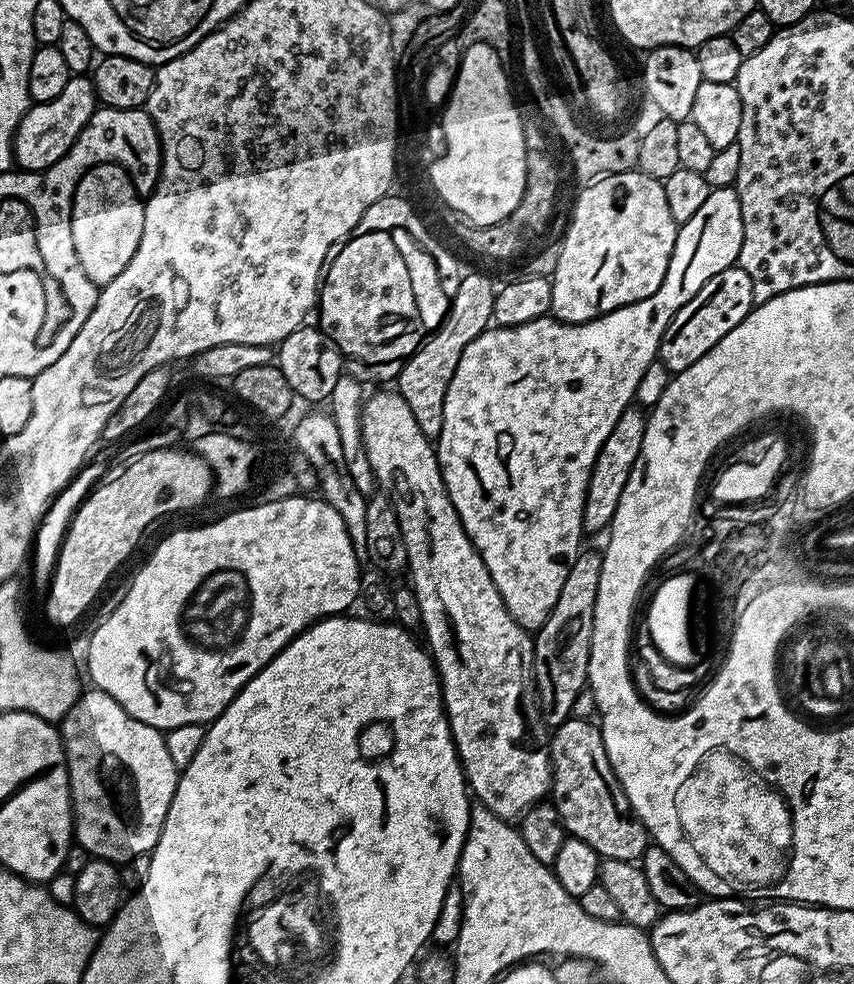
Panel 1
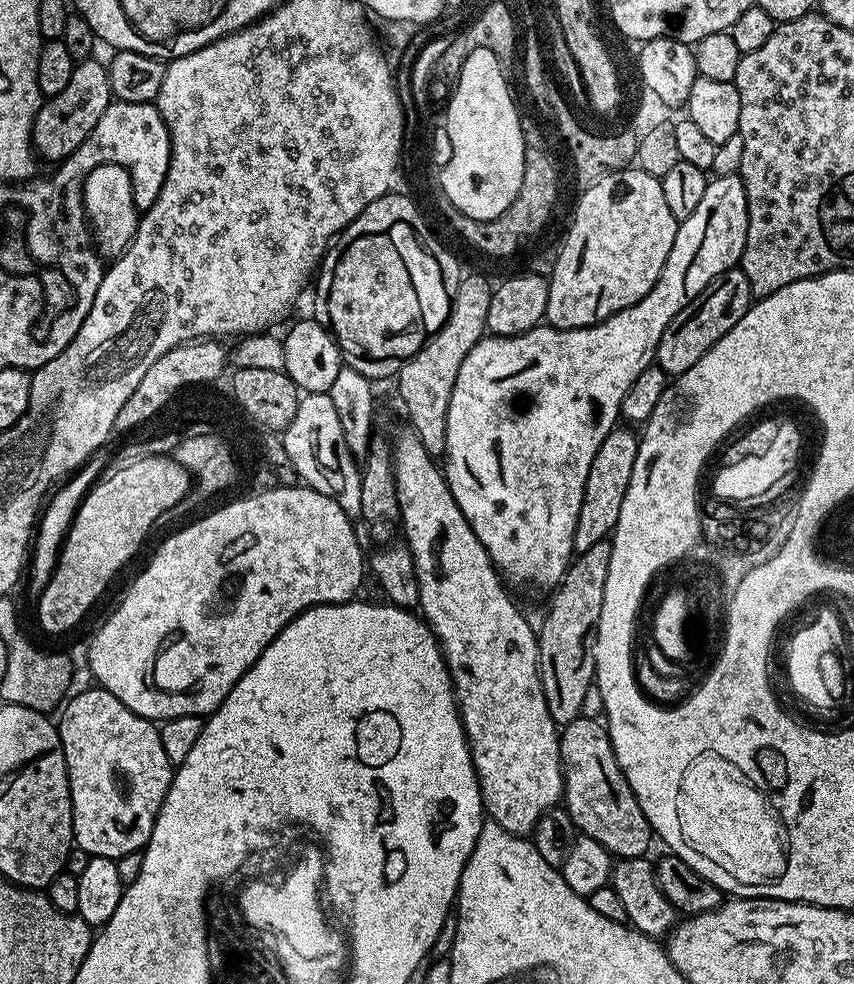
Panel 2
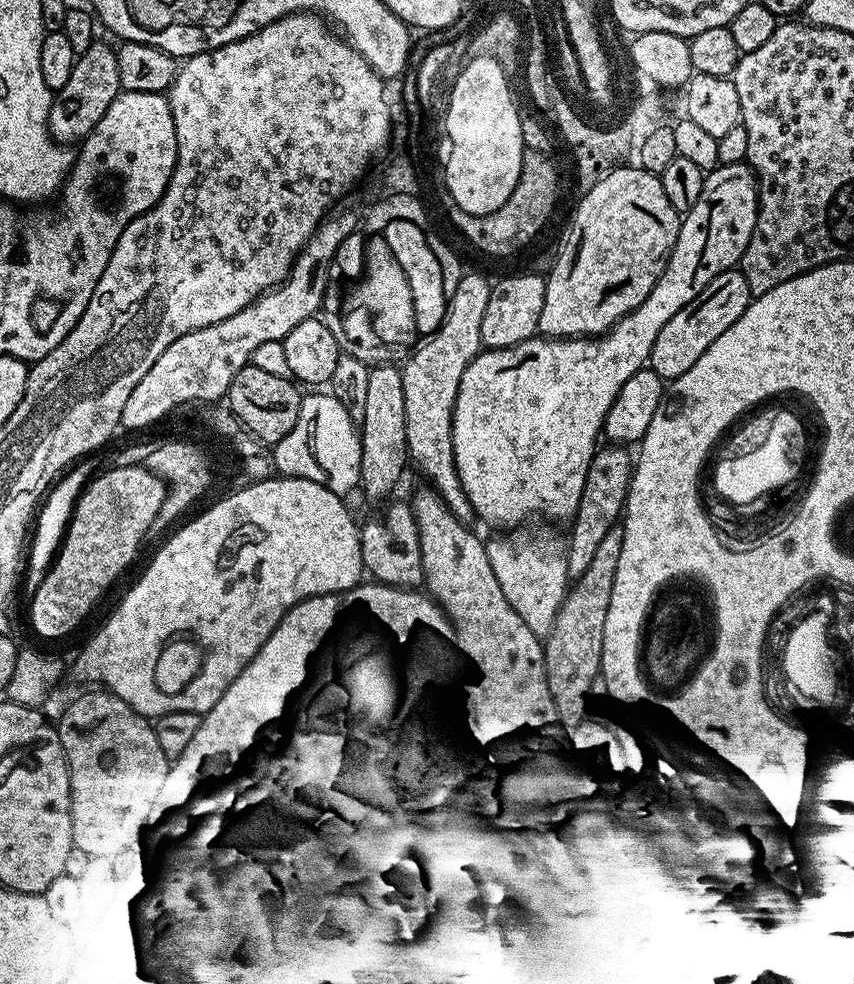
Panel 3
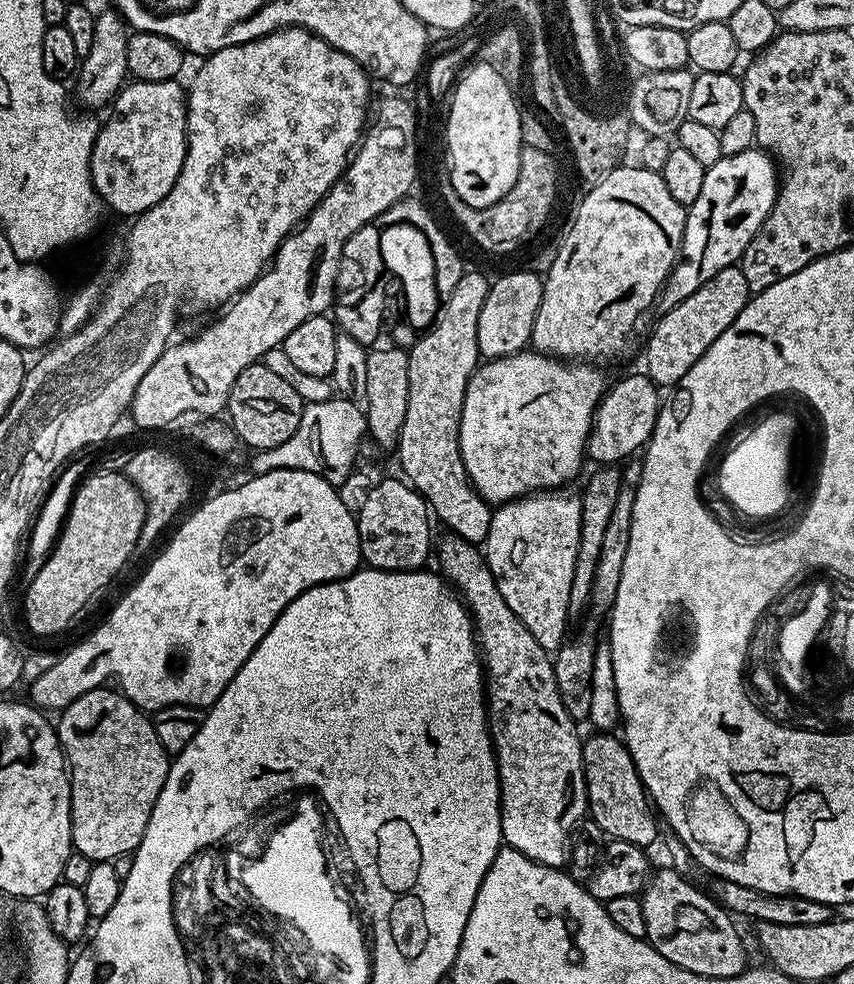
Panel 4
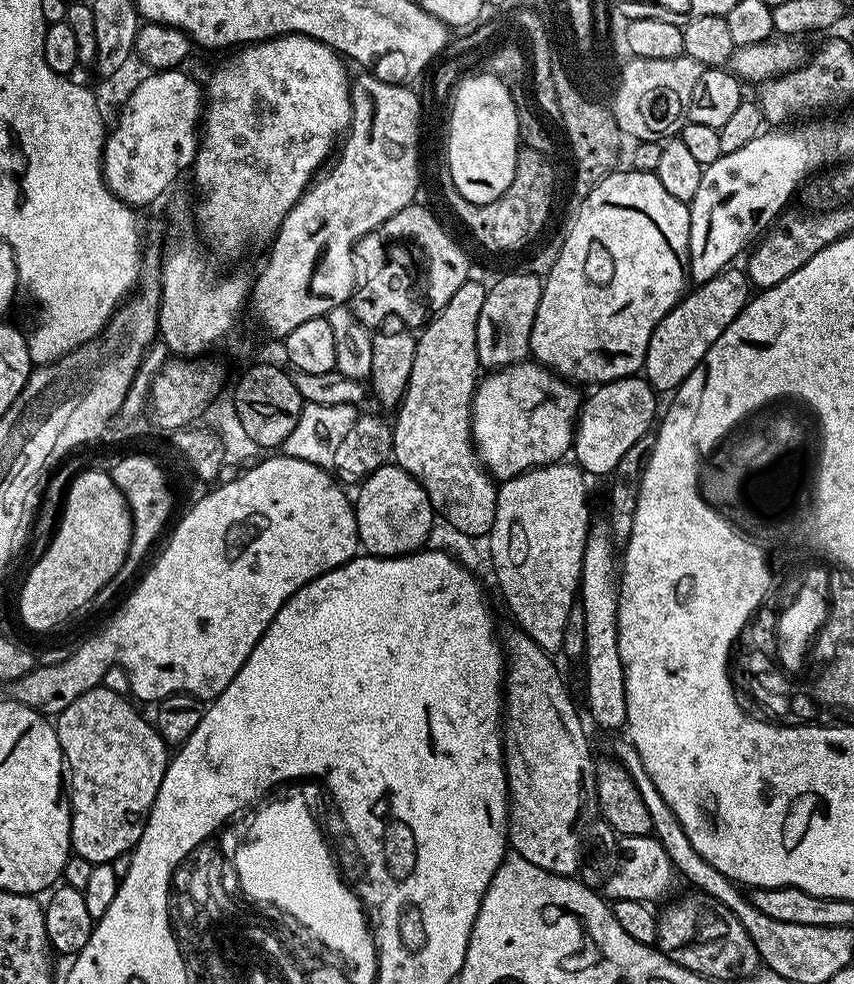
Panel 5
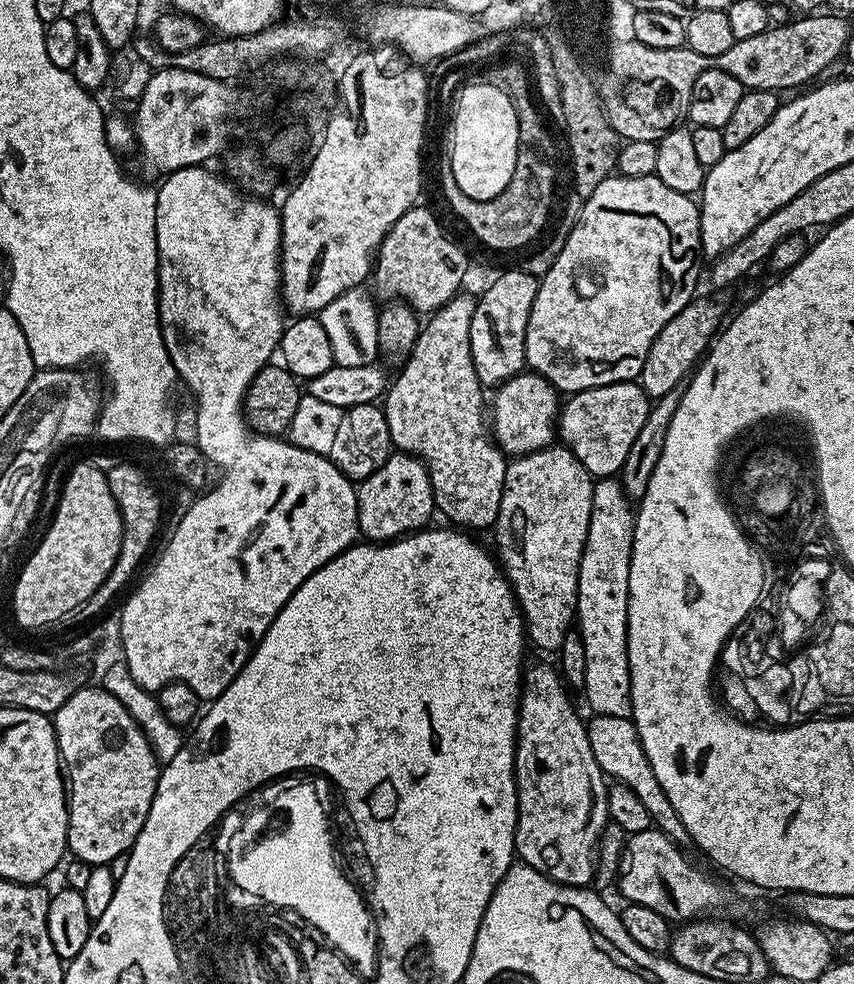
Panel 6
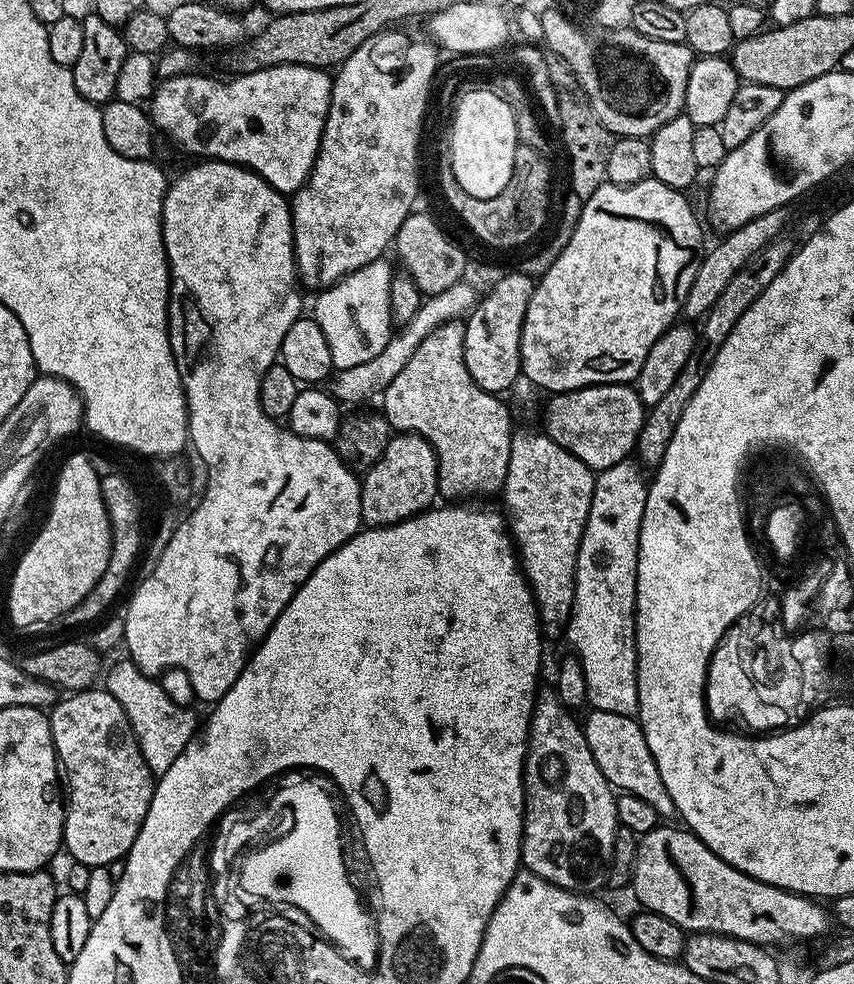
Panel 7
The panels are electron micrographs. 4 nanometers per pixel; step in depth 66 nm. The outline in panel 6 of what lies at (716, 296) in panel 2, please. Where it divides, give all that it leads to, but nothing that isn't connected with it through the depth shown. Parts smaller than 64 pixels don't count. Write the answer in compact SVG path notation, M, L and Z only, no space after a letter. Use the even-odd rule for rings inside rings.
M693 298L683 310L674 314L674 318L662 326L662 334L654 338L654 346L650 346L650 354L646 354L646 362L638 377L640 387L649 398L659 398L670 394L670 390L680 388L682 381L697 367L698 361L707 353L714 337L721 331L725 316L719 302L700 299Z

